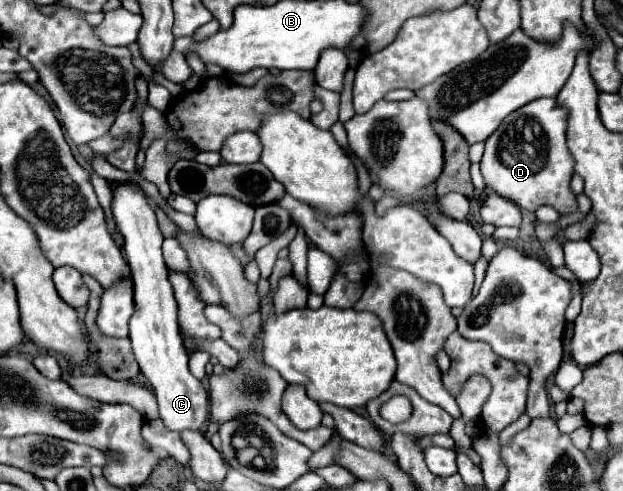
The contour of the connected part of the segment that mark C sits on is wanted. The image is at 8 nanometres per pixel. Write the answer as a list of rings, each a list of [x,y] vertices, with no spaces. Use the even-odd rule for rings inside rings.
[[[115,181],[111,213],[119,233],[125,239],[123,251],[131,267],[135,313],[129,321],[129,339],[141,373],[147,377],[157,397],[161,419],[169,431],[181,433],[185,429],[201,429],[209,417],[209,399],[205,387],[199,379],[191,375],[187,365],[189,357],[183,347],[183,339],[177,325],[177,301],[169,283],[169,269],[161,255],[163,235],[159,231],[155,211],[137,185]]]

